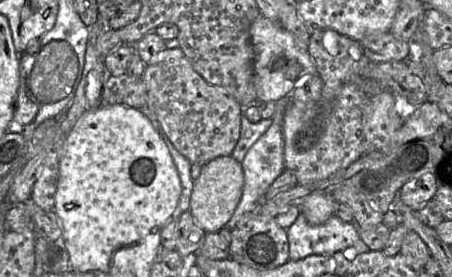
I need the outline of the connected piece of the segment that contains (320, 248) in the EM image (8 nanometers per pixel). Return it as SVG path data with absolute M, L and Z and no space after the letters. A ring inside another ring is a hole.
M303 214L286 230L289 259L297 261L310 255L332 255L343 252L347 260L370 251L359 236L358 229L332 215L321 225L311 225Z

